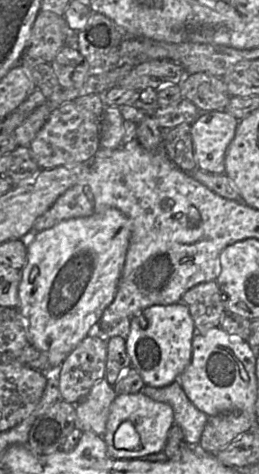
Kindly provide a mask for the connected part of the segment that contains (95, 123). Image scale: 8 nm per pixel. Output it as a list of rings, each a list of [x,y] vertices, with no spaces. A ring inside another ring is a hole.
[[[91,94],[66,102],[51,111],[48,119],[29,144],[41,169],[88,164],[100,149],[100,128],[105,110],[103,95]]]

